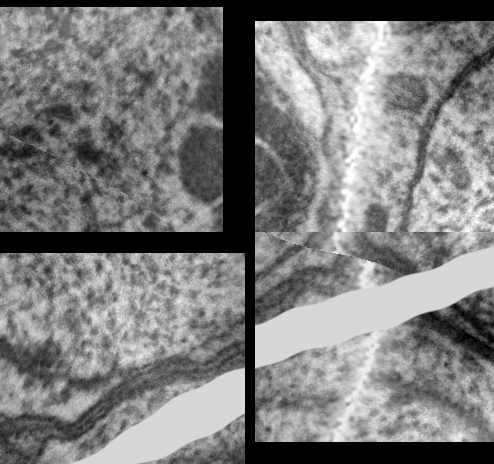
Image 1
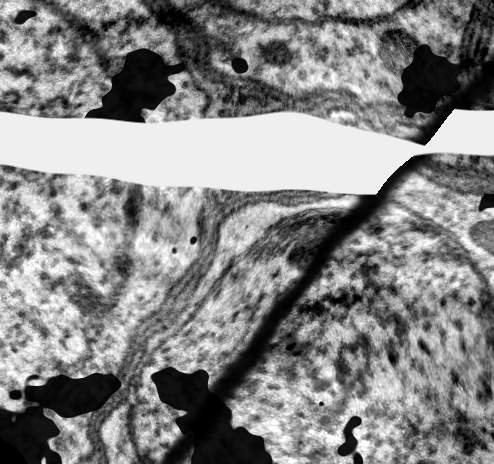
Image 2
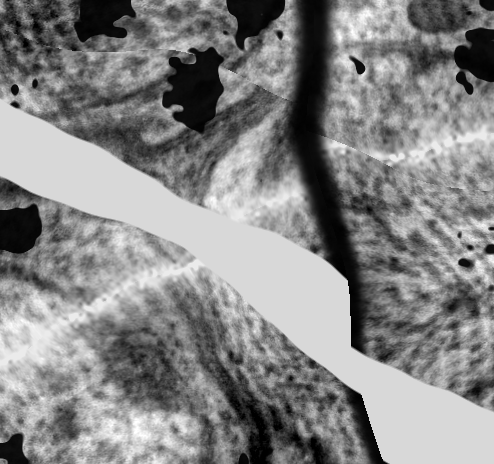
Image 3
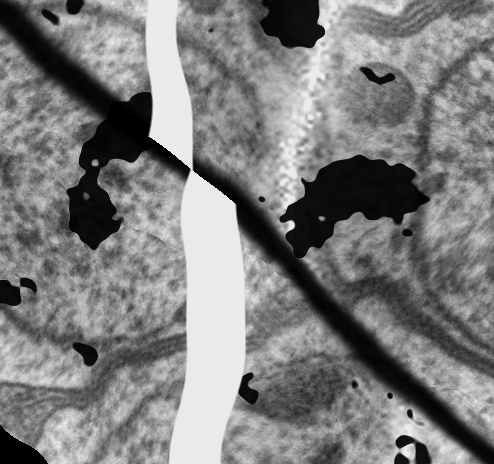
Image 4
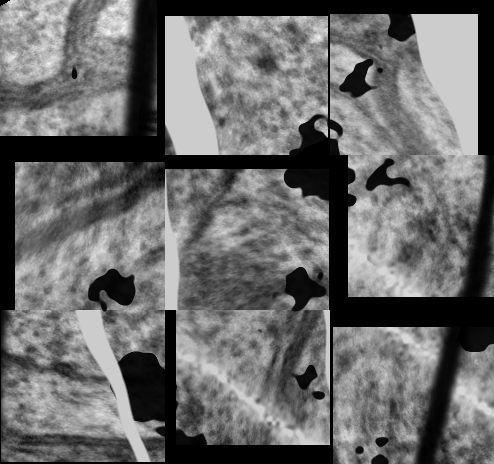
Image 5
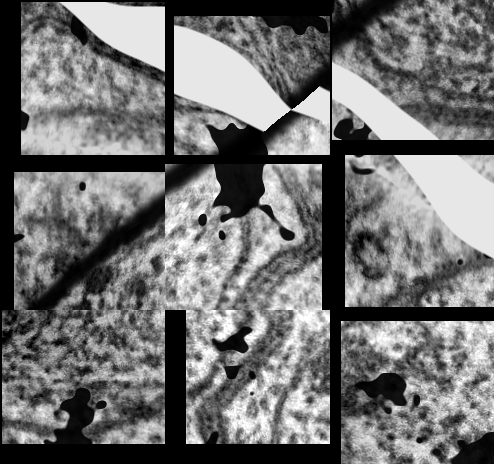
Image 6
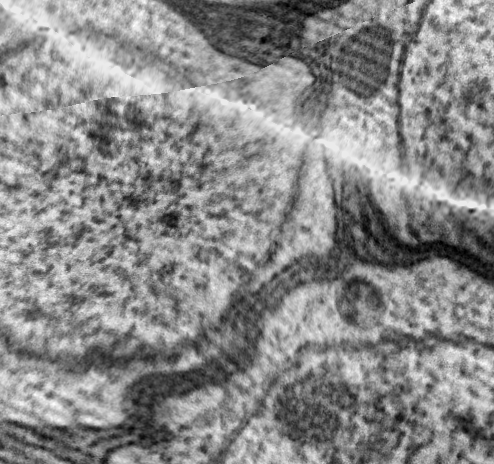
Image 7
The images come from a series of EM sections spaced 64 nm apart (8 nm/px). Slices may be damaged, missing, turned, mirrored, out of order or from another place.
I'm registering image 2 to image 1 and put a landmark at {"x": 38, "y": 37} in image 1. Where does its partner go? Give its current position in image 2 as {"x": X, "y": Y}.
{"x": 432, "y": 427}

